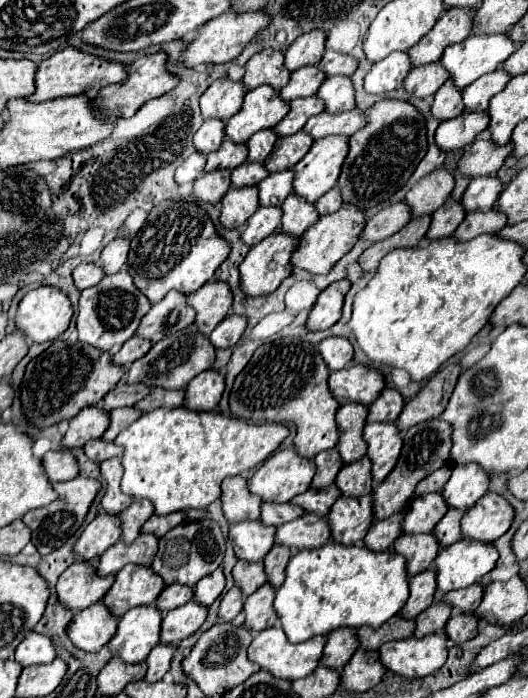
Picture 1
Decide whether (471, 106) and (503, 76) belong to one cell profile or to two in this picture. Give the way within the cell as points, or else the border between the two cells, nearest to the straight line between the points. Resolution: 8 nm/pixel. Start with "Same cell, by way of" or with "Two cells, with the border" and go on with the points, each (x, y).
Same cell, by way of (472, 103)

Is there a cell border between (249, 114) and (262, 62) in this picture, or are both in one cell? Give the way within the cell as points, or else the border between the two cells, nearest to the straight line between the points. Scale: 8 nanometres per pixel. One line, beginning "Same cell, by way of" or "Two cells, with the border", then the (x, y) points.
Two cells, with the border (247, 91), (253, 90), (254, 88), (258, 88), (258, 86), (266, 84), (269, 84), (270, 86), (273, 86), (273, 89), (280, 91)

